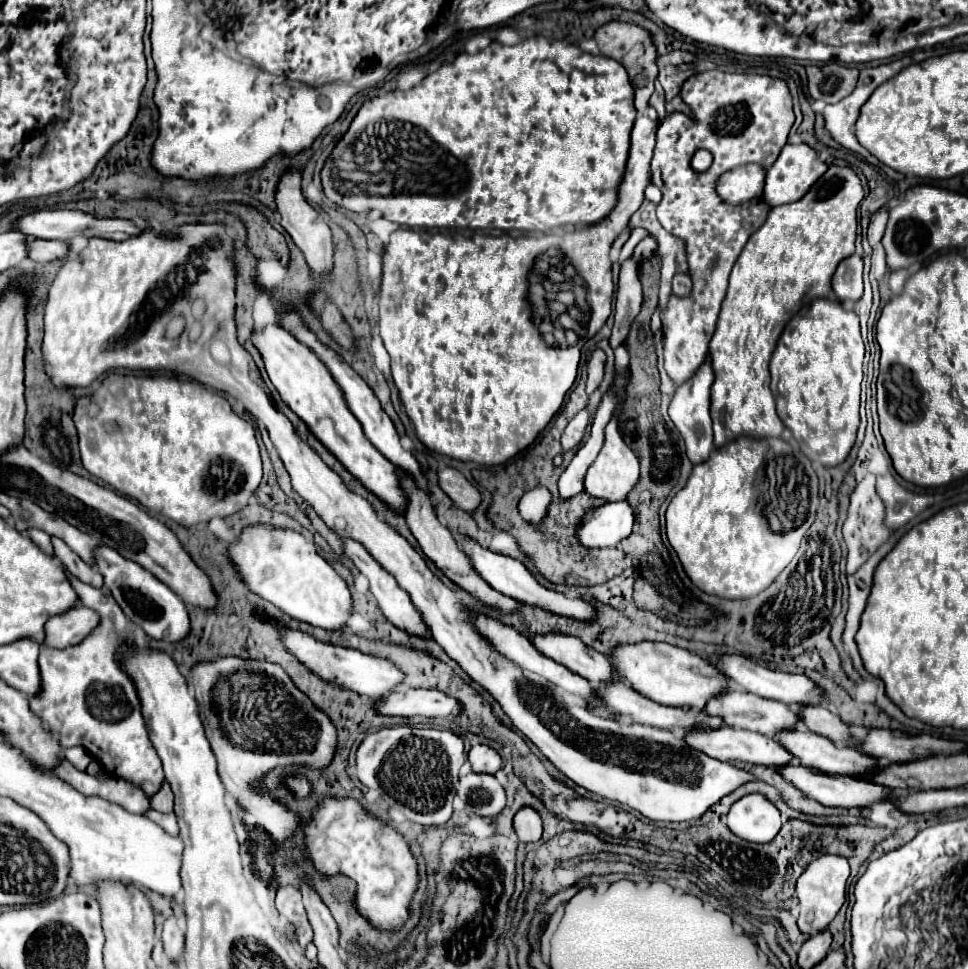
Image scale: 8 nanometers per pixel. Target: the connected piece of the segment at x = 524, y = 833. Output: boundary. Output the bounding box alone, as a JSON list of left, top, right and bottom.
[512,806,542,842]

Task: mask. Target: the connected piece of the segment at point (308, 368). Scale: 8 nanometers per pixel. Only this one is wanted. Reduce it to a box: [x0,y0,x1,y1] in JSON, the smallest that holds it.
[250,324,406,512]

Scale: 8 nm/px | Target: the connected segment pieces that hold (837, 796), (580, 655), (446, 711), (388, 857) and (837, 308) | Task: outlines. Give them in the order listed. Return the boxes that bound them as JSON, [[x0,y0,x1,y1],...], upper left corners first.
[[776,766,892,808],[530,630,614,684],[378,690,464,718],[298,798,418,930],[770,298,864,466]]

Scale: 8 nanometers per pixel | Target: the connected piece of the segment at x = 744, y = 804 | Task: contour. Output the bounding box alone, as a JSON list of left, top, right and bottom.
[728,794,782,842]

